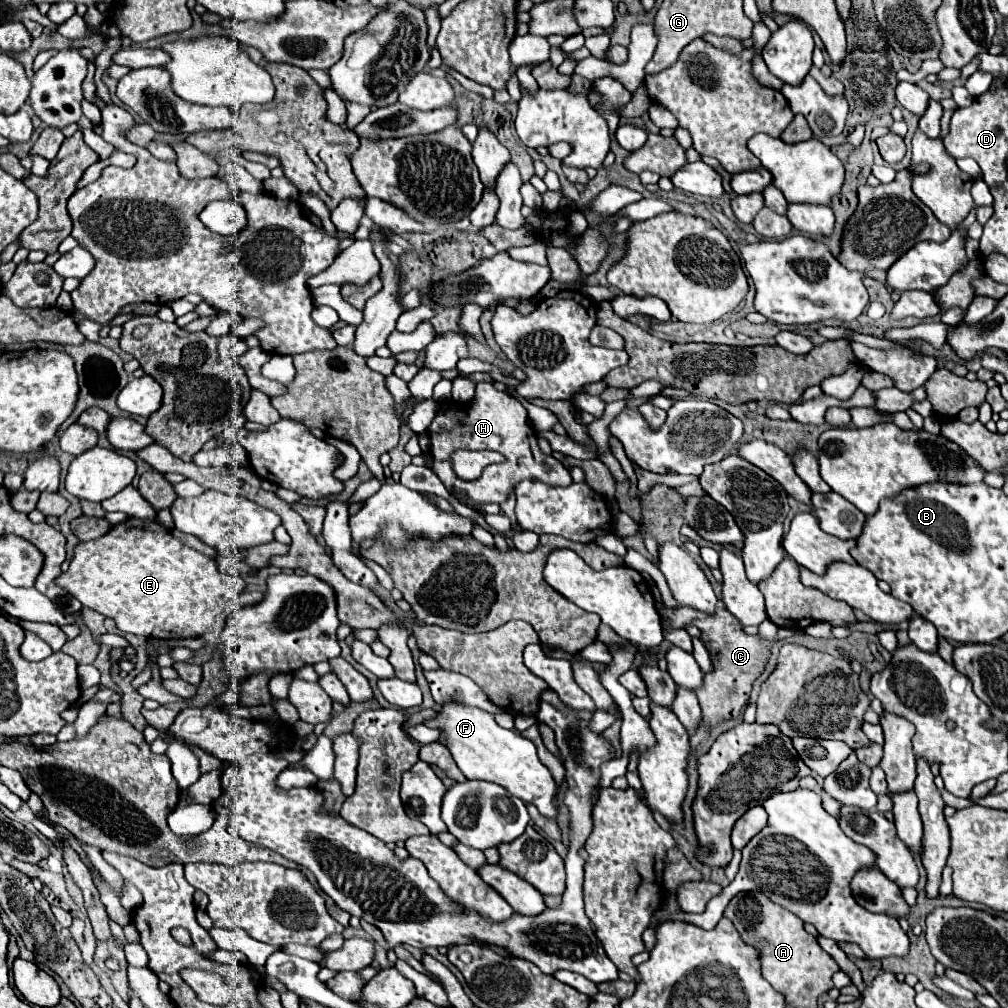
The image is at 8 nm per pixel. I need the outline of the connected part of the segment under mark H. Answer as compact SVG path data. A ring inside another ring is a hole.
M476 383L476 393L470 403L454 403L444 401L438 403L436 417L428 425L430 435L430 451L434 455L434 471L440 477L440 481L446 485L446 489L464 489L474 505L480 503L502 503L508 499L510 491L514 491L514 485L524 479L538 479L542 483L550 485L570 485L572 477L566 471L566 467L556 461L550 455L544 455L538 447L536 431L532 429L528 421L526 407L510 397L508 393L500 393L492 383ZM456 449L490 449L504 455L502 463L488 465L480 479L476 481L462 481L454 475L450 465L450 455Z

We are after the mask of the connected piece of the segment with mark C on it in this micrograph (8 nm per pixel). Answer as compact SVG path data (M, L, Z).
M652 586L651 592L656 599L660 600L662 607L664 607L667 625L672 628L682 629L684 629L684 625L696 625L702 631L700 639L702 639L702 643L706 645L706 649L708 649L708 653L712 657L714 671L706 673L702 687L696 689L696 697L698 697L700 707L702 707L700 725L716 727L720 723L736 719L740 715L740 711L748 705L752 683L758 679L758 675L764 671L764 667L768 663L770 647L778 639L792 637L794 631L792 629L778 629L774 639L762 639L758 635L744 633L744 627L740 625L740 621L736 621L736 617L732 617L732 613L728 613L728 609L724 609L722 605L712 615L700 613L700 611L696 611L692 607L669 609L663 604L659 589L656 586Z

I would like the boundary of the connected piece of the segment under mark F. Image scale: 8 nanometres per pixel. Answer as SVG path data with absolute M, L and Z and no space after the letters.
M462 701L444 703L432 719L424 721L424 725L442 731L438 741L450 749L458 769L468 779L498 783L524 803L534 803L544 817L558 817L558 809L554 807L556 783L550 771L540 763L532 741L528 741L516 731L502 729L490 713L476 707L468 707Z

